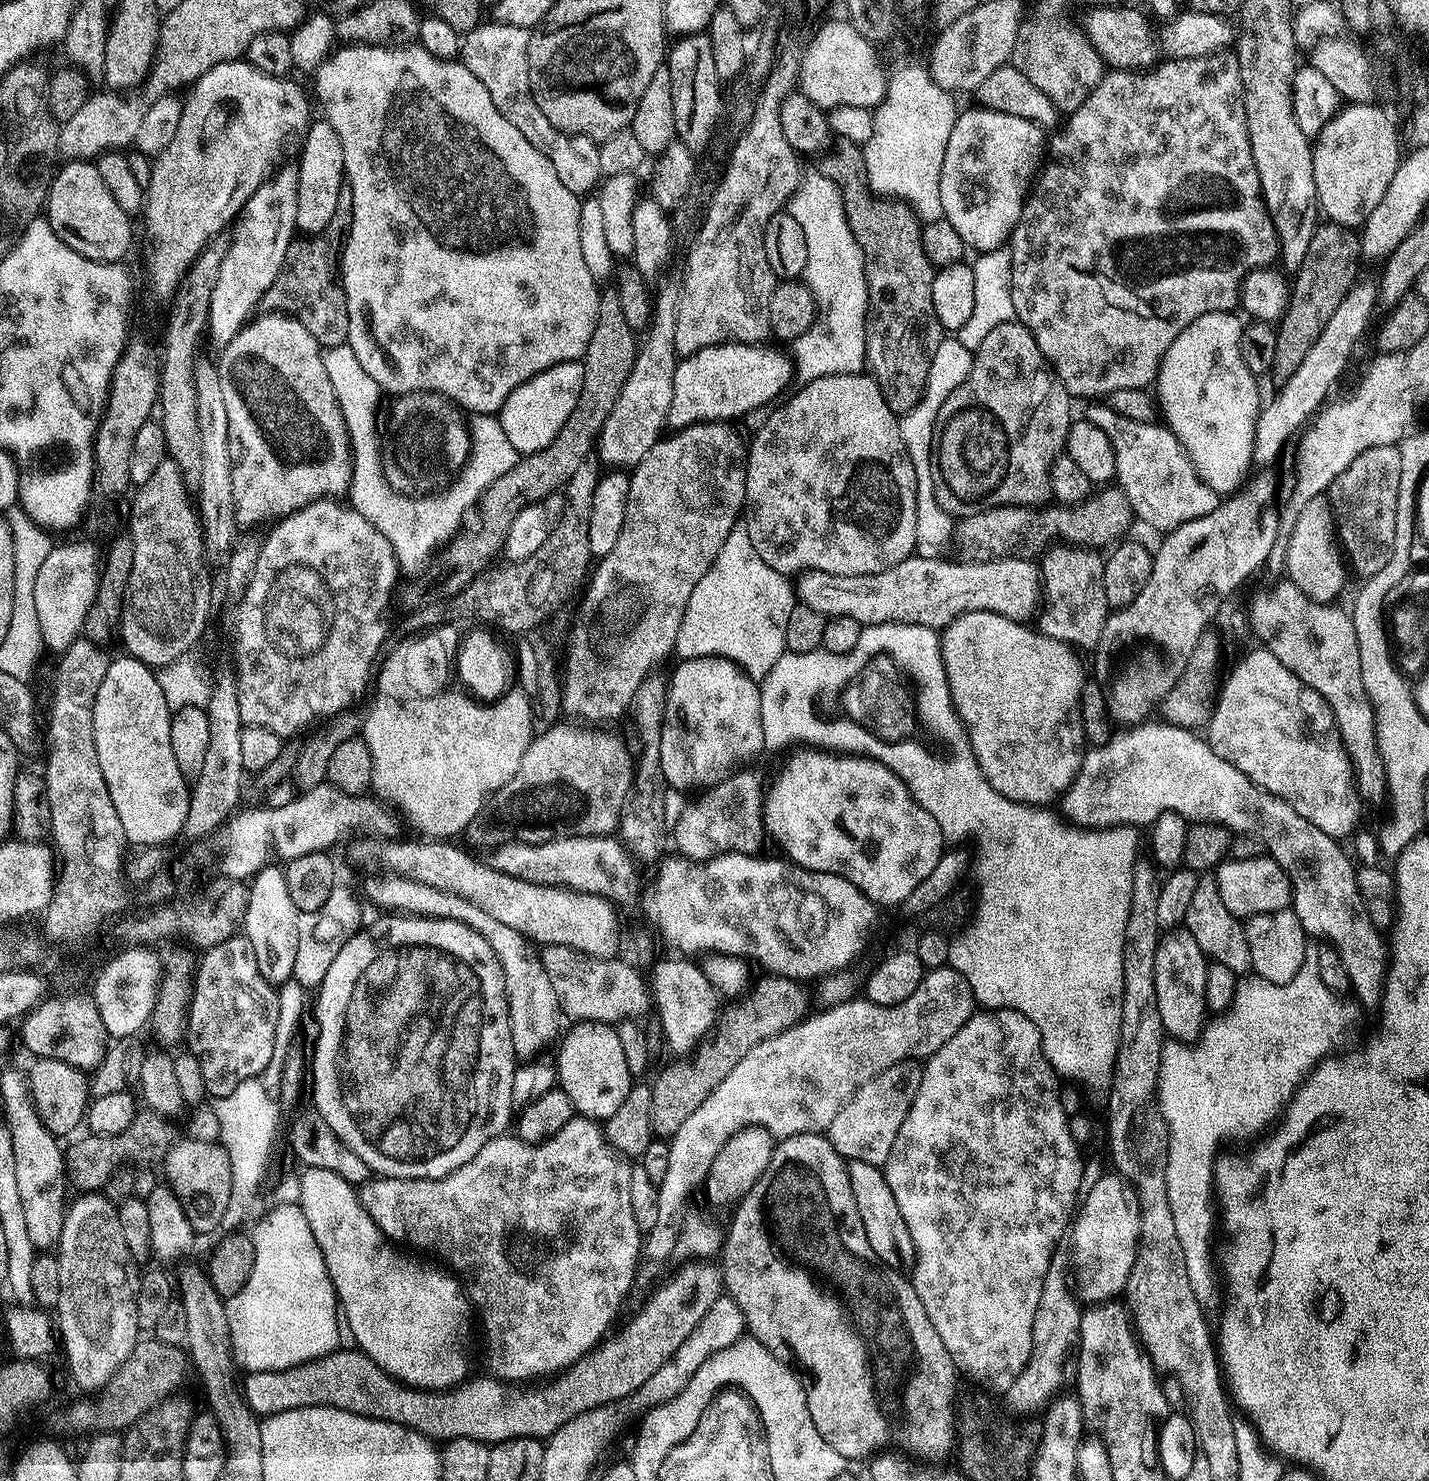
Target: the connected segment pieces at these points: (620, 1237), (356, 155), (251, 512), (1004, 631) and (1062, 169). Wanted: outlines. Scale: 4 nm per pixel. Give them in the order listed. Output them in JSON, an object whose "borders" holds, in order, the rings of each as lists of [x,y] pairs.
{"borders":[[[[573,1118],[566,1122],[566,1126],[562,1126],[562,1130],[558,1130],[558,1134],[541,1144],[528,1144],[515,1134],[495,1136],[486,1142],[486,1146],[482,1146],[482,1150],[478,1150],[478,1154],[474,1154],[474,1158],[470,1158],[470,1162],[446,1174],[441,1180],[403,1180],[393,1176],[372,1178],[368,1183],[359,1185],[358,1195],[362,1206],[382,1230],[384,1237],[392,1242],[405,1240],[410,1247],[421,1248],[424,1252],[437,1252],[462,1281],[475,1315],[476,1312],[480,1315],[480,1328],[484,1331],[484,1360],[489,1368],[487,1371],[495,1379],[505,1382],[532,1382],[563,1372],[597,1347],[609,1335],[608,1327],[619,1314],[636,1280],[636,1267],[642,1264],[642,1233],[638,1222],[634,1222],[634,1209],[630,1203],[630,1174],[633,1167],[633,1161],[608,1141],[605,1129],[597,1121]]],[[[416,42],[399,46],[349,44],[337,47],[314,73],[316,96],[324,107],[323,119],[334,126],[334,134],[344,147],[344,175],[352,191],[352,225],[340,254],[340,281],[344,283],[350,314],[348,345],[354,350],[354,358],[362,362],[362,370],[385,393],[437,392],[459,404],[465,413],[496,414],[518,386],[542,374],[542,370],[583,357],[590,334],[594,334],[601,289],[582,259],[578,239],[581,197],[558,178],[548,157],[524,137],[518,125],[512,124],[516,122],[494,106],[490,90],[462,62],[439,60],[432,52]]],[[[260,314],[245,324],[244,329],[234,338],[234,342],[230,342],[230,346],[226,346],[219,356],[218,369],[222,382],[222,395],[226,401],[226,418],[230,422],[230,454],[234,457],[232,487],[236,503],[237,525],[258,524],[262,520],[271,521],[273,518],[283,518],[315,500],[336,498],[347,493],[352,481],[352,444],[348,441],[348,431],[342,418],[342,410],[338,406],[338,398],[334,394],[334,386],[330,386],[330,378],[326,378],[326,366],[322,366],[324,354],[314,334],[310,334],[310,330],[306,330],[306,326],[302,326],[302,322],[298,322],[295,316]]],[[[964,612],[957,620],[950,622],[947,628],[943,629],[940,636],[940,649],[946,666],[946,678],[952,691],[952,701],[956,707],[956,713],[968,732],[968,740],[974,750],[974,758],[978,758],[978,766],[982,766],[982,774],[986,774],[986,782],[998,790],[1006,798],[1010,798],[1019,804],[1031,804],[1033,806],[1051,805],[1057,798],[1064,795],[1066,789],[1076,779],[1080,763],[1086,751],[1084,731],[1080,725],[1080,691],[1086,679],[1084,668],[1075,651],[1063,642],[1051,640],[1035,627],[1027,623],[1020,623],[1010,618],[1002,618],[993,612]]],[[[1225,50],[1217,52],[1215,56],[1195,56],[1185,60],[1165,59],[1158,67],[1141,74],[1136,70],[1112,70],[1100,81],[1095,91],[1088,96],[1086,102],[1082,104],[1077,112],[1071,113],[1067,117],[1068,126],[1062,131],[1057,131],[1056,137],[1051,137],[1046,148],[1046,163],[1042,171],[1035,177],[1034,183],[1029,191],[1028,198],[1024,202],[1024,209],[1020,215],[1020,221],[1012,231],[1010,237],[1010,247],[1012,250],[1012,297],[1014,298],[1015,319],[1034,334],[1034,342],[1038,342],[1038,350],[1042,350],[1044,359],[1048,361],[1051,369],[1055,372],[1061,382],[1066,386],[1068,393],[1073,398],[1080,396],[1092,396],[1088,398],[1108,398],[1116,390],[1130,390],[1131,388],[1147,389],[1155,381],[1160,373],[1160,363],[1170,350],[1170,342],[1194,322],[1194,318],[1202,318],[1202,314],[1211,312],[1230,312],[1237,307],[1240,299],[1240,283],[1244,280],[1247,272],[1253,272],[1256,268],[1269,267],[1277,259],[1278,245],[1276,243],[1276,231],[1272,226],[1272,220],[1268,217],[1268,211],[1264,206],[1264,198],[1260,194],[1260,183],[1258,182],[1258,172],[1254,166],[1254,154],[1250,150],[1250,138],[1246,130],[1246,110],[1244,109],[1244,87],[1242,78],[1238,70],[1238,62],[1231,51]]]]}

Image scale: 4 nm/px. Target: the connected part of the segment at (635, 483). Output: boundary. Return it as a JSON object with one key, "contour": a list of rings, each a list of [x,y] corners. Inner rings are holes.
{"contour":[[[701,422],[692,424],[688,428],[673,431],[659,439],[655,446],[650,449],[645,458],[634,468],[630,476],[630,490],[626,502],[626,518],[622,522],[622,534],[618,534],[618,543],[610,554],[599,557],[582,595],[579,597],[580,609],[572,620],[572,629],[568,632],[568,649],[562,654],[562,683],[560,688],[560,704],[568,716],[577,716],[588,726],[608,726],[611,720],[619,716],[627,717],[632,707],[634,694],[638,694],[638,688],[645,679],[657,671],[656,668],[669,655],[673,655],[678,638],[678,626],[682,626],[682,618],[686,606],[690,602],[690,594],[694,594],[694,586],[710,570],[712,557],[722,546],[722,542],[728,536],[728,531],[733,524],[737,523],[744,507],[744,495],[746,494],[746,444],[740,441],[738,433],[732,429],[733,425],[728,422]]]}

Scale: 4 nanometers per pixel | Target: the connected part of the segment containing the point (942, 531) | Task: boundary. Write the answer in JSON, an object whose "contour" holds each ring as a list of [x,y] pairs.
{"contour":[[[959,338],[941,340],[934,358],[930,362],[930,370],[926,378],[924,393],[911,410],[899,417],[900,433],[908,447],[910,462],[916,475],[916,550],[917,556],[943,557],[944,552],[954,540],[954,518],[938,502],[934,494],[934,474],[932,473],[932,450],[936,439],[936,419],[938,410],[942,410],[942,402],[962,386],[962,382],[970,374],[973,349],[962,346]]]}

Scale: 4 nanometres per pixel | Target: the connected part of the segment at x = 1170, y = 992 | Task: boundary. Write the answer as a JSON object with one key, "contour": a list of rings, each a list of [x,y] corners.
{"contour":[[[1180,926],[1168,930],[1160,937],[1160,945],[1154,954],[1154,990],[1158,994],[1158,1014],[1162,1014],[1162,1026],[1173,1041],[1192,1046],[1199,1041],[1206,1027],[1206,974],[1209,959],[1202,954],[1202,946],[1194,942],[1194,934]]]}

